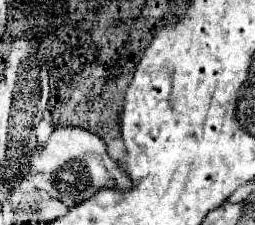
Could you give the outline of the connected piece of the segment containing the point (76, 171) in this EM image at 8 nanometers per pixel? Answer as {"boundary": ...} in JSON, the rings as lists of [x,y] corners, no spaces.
{"boundary":[[[84,128],[54,130],[44,150],[40,150],[40,154],[34,152],[30,158],[30,166],[24,166],[22,172],[24,178],[32,182],[38,190],[48,192],[52,198],[62,200],[66,206],[76,206],[102,188],[116,188],[116,190],[132,188],[130,176],[124,170],[120,170],[120,162],[108,156],[106,144],[96,134]]]}

